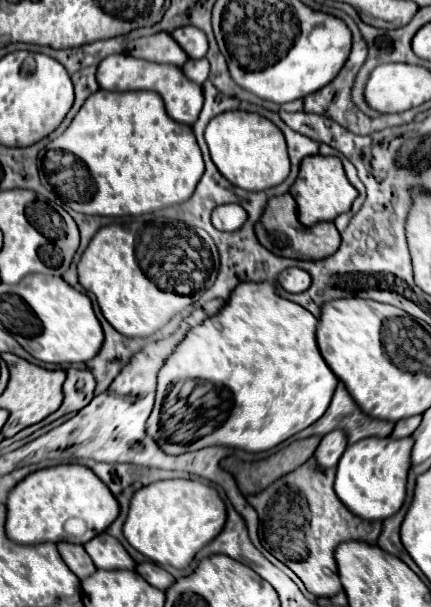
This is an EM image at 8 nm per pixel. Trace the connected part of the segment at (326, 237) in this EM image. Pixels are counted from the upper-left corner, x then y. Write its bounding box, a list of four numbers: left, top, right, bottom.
[256,194,340,260]

